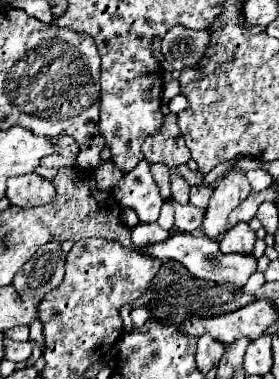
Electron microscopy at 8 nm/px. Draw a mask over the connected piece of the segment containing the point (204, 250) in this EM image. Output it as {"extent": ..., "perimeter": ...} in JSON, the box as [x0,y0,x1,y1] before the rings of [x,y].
{"extent":[147,232,257,288],"perimeter":[[[175,232],[175,236],[169,236],[165,242],[157,242],[147,248],[149,256],[155,256],[159,260],[177,260],[181,262],[195,278],[211,280],[217,284],[237,284],[237,288],[245,286],[249,276],[257,270],[257,258],[253,254],[223,254],[219,250],[219,244],[207,236],[193,236],[185,232]]]}

